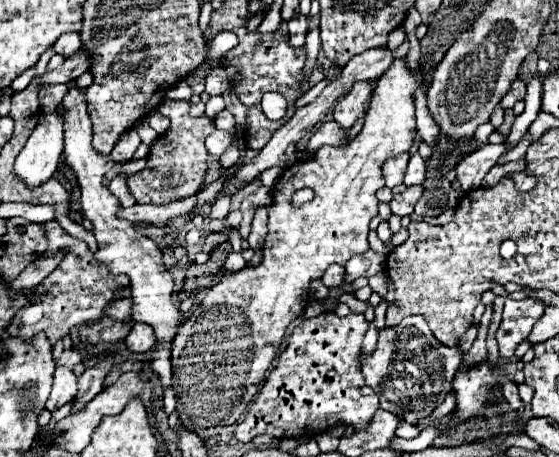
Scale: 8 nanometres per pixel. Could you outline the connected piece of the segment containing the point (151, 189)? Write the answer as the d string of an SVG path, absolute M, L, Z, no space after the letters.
M162 100L158 106L158 112L170 118L170 128L164 132L150 148L146 168L128 176L128 188L138 204L166 204L178 198L192 196L200 192L202 178L208 170L208 150L204 146L204 140L208 134L214 132L214 124L210 118L192 118L188 114L190 102L176 102L176 100Z

